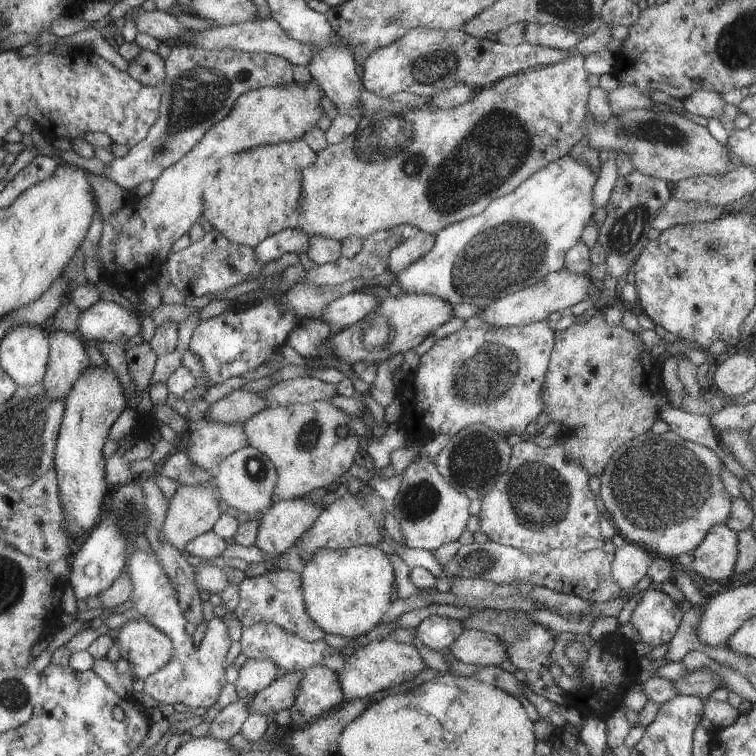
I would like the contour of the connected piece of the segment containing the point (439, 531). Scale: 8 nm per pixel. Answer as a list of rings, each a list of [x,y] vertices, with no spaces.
[[[424,458],[407,465],[403,470],[400,489],[393,502],[391,502],[391,510],[397,524],[400,526],[407,549],[432,551],[445,543],[456,542],[457,538],[461,536],[461,532],[465,530],[465,522],[469,518],[469,512],[467,511],[469,501],[468,496],[452,486],[435,468],[435,465]]]

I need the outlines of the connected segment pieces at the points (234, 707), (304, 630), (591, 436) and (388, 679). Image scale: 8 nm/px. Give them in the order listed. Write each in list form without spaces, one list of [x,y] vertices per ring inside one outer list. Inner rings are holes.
[[[254,694],[238,698],[220,709],[211,720],[207,735],[227,741],[234,734],[239,733],[243,721],[249,715],[248,704],[253,697]]]
[[[288,570],[266,571],[261,575],[245,577],[238,584],[238,603],[232,610],[243,627],[255,623],[273,623],[287,634],[304,641],[321,641],[325,633],[306,613],[304,598],[301,598],[302,579],[299,574]]]
[[[602,310],[586,321],[585,324],[575,322],[565,330],[554,332],[553,354],[545,383],[542,384],[542,412],[550,418],[549,422],[558,427],[553,445],[561,447],[568,458],[579,461],[587,473],[599,476],[610,456],[623,443],[649,430],[658,418],[660,408],[667,404],[667,392],[660,375],[661,363],[657,356],[664,352],[669,343],[660,339],[657,346],[645,348],[639,336],[625,329],[621,321],[616,326],[607,326]]]
[[[390,637],[357,647],[353,656],[345,656],[343,662],[344,664],[337,672],[337,677],[342,689],[342,697],[347,701],[349,699],[364,699],[380,690],[399,686],[401,682],[411,680],[421,670],[427,668],[411,643],[398,643]]]

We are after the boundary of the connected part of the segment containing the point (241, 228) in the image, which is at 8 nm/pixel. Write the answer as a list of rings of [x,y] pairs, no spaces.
[[[301,138],[272,145],[259,145],[228,160],[203,194],[203,218],[229,242],[255,248],[268,236],[283,229],[295,229],[302,212],[302,168],[315,162],[317,153]]]

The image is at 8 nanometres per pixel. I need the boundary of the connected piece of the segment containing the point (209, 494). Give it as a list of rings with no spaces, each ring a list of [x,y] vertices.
[[[204,480],[196,485],[179,485],[168,502],[160,528],[160,537],[181,551],[197,535],[211,531],[219,515],[219,496],[213,480]]]

